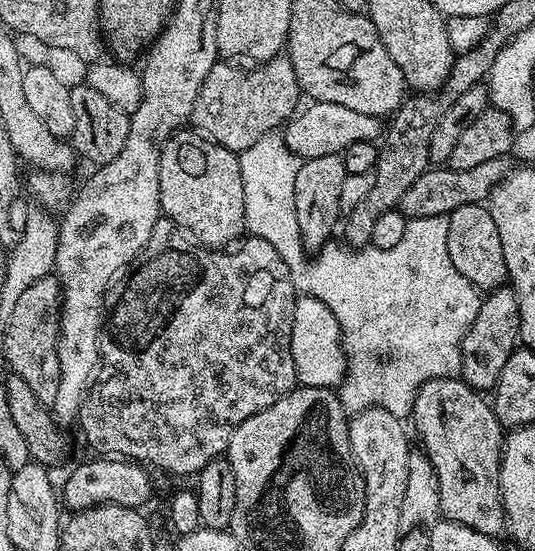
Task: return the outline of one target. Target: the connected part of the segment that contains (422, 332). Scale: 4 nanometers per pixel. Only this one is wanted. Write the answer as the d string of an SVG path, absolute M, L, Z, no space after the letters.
M271 134L260 138L248 150L237 153L238 165L240 166L240 178L244 182L244 218L246 219L246 232L256 238L264 238L264 242L270 243L284 258L284 266L288 266L290 277L294 283L295 293L304 296L315 296L336 314L336 322L340 322L342 331L342 345L346 355L346 379L342 381L337 389L340 402L344 406L347 414L362 412L366 408L383 408L388 410L388 414L396 414L396 418L405 421L414 411L414 395L420 390L424 382L432 378L458 378L462 375L462 337L468 334L472 322L476 318L476 310L480 310L482 305L482 296L479 289L474 287L456 266L452 266L452 258L448 258L448 219L444 216L429 216L428 218L416 218L415 220L407 219L404 238L400 238L399 244L392 250L380 250L373 246L367 246L361 250L345 250L346 252L330 252L331 250L322 250L309 260L308 250L302 245L302 235L300 234L300 225L296 223L296 174L300 170L302 160L296 153L291 152L285 139L281 135Z

